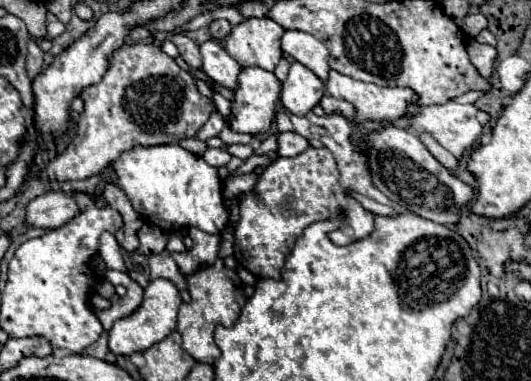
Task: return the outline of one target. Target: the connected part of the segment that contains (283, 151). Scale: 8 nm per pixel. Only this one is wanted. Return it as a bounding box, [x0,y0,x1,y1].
[277,132,309,158]

